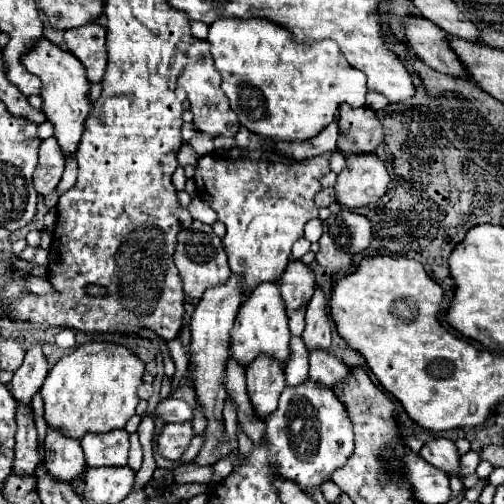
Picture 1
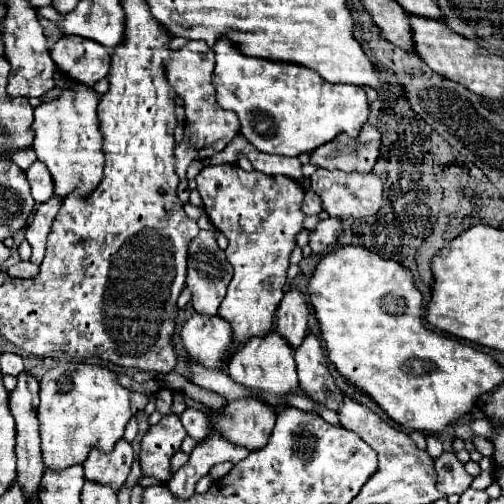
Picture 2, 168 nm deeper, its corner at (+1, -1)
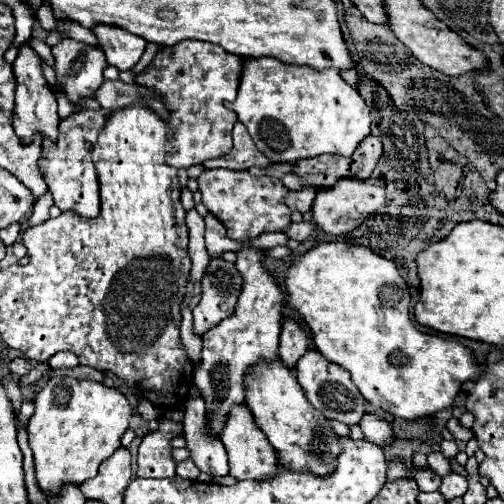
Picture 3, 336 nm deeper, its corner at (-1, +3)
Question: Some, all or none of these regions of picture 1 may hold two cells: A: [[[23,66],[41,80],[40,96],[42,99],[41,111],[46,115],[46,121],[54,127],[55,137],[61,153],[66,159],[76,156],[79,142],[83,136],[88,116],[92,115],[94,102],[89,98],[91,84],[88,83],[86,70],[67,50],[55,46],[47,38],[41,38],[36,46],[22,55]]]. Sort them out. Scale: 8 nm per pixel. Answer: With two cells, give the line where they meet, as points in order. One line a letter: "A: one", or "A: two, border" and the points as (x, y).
A: one

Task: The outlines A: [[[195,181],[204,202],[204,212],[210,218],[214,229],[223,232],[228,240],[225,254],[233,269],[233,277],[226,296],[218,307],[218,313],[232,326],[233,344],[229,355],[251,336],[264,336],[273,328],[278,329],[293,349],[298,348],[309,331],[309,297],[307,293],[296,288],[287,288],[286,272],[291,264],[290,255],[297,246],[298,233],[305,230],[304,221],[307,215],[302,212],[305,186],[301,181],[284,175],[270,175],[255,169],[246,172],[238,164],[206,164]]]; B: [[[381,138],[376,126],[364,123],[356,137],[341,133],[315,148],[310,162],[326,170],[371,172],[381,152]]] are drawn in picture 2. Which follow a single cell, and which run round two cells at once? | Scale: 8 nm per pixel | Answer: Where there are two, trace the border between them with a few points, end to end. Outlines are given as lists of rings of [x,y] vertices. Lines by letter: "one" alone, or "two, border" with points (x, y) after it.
A: two, border (286, 287), (274, 312), (274, 327)
B: one

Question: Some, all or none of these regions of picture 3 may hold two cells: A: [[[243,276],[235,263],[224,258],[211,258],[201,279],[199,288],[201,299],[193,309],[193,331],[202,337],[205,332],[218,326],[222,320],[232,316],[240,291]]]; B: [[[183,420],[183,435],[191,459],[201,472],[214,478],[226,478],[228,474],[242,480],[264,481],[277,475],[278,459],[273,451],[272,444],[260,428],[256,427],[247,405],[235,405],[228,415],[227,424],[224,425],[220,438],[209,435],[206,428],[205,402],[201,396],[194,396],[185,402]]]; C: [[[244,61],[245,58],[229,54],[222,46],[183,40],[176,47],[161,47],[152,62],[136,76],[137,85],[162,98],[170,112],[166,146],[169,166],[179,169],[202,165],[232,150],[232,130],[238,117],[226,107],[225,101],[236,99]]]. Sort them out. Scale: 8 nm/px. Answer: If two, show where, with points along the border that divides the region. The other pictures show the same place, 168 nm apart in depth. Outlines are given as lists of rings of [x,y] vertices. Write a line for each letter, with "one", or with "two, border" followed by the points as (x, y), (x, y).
A: one
B: two, border (220, 438), (221, 443), (225, 447), (229, 473)
C: one

